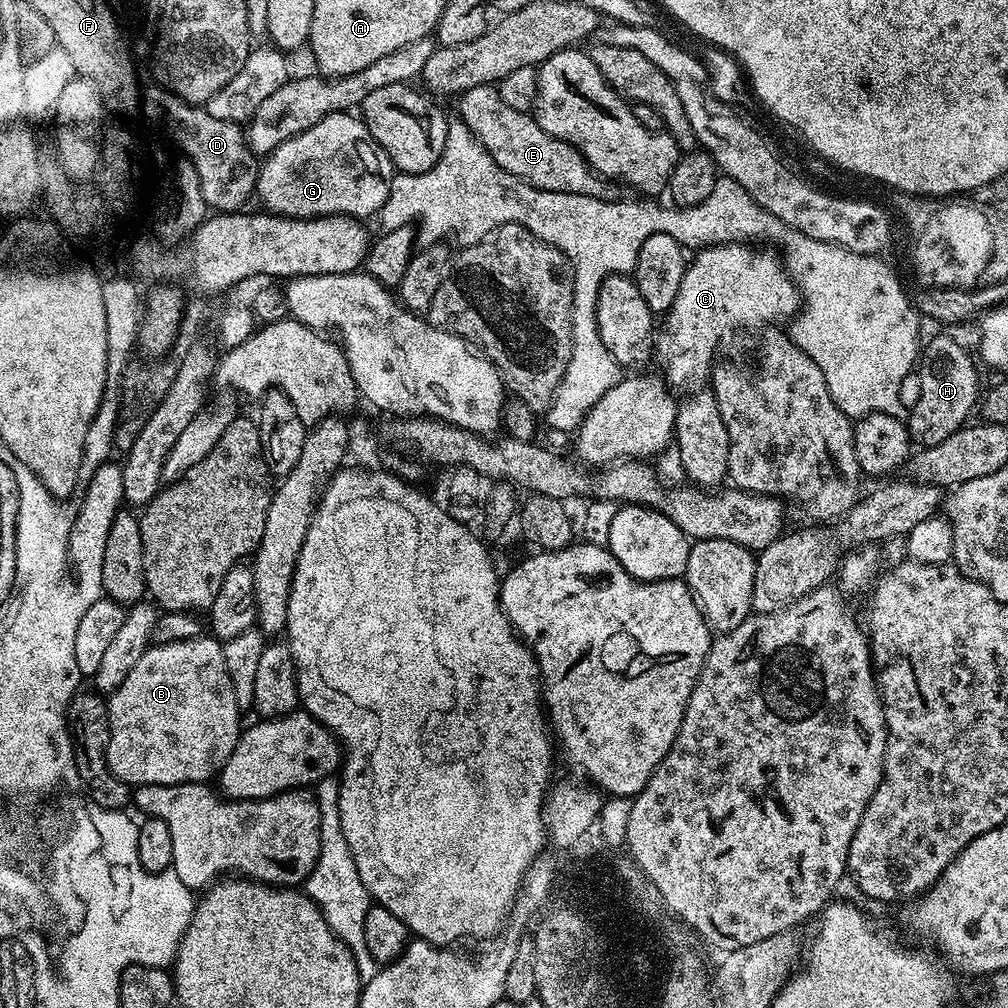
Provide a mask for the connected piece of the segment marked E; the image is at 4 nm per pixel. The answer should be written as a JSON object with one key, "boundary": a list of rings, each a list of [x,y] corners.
{"boundary":[[[483,84],[482,86],[474,86],[474,90],[466,90],[459,97],[460,112],[459,119],[464,121],[467,128],[480,139],[480,144],[490,154],[490,158],[494,158],[494,162],[498,162],[498,166],[502,166],[502,170],[506,170],[510,174],[514,174],[518,179],[523,180],[525,184],[533,189],[541,188],[547,192],[565,192],[566,194],[582,194],[590,198],[598,198],[599,200],[624,200],[626,188],[623,183],[615,180],[609,180],[594,171],[586,162],[586,158],[572,144],[567,144],[565,140],[554,138],[542,130],[542,126],[538,126],[535,115],[528,112],[519,112],[513,107],[508,106],[503,101],[501,89],[491,84]]]}

